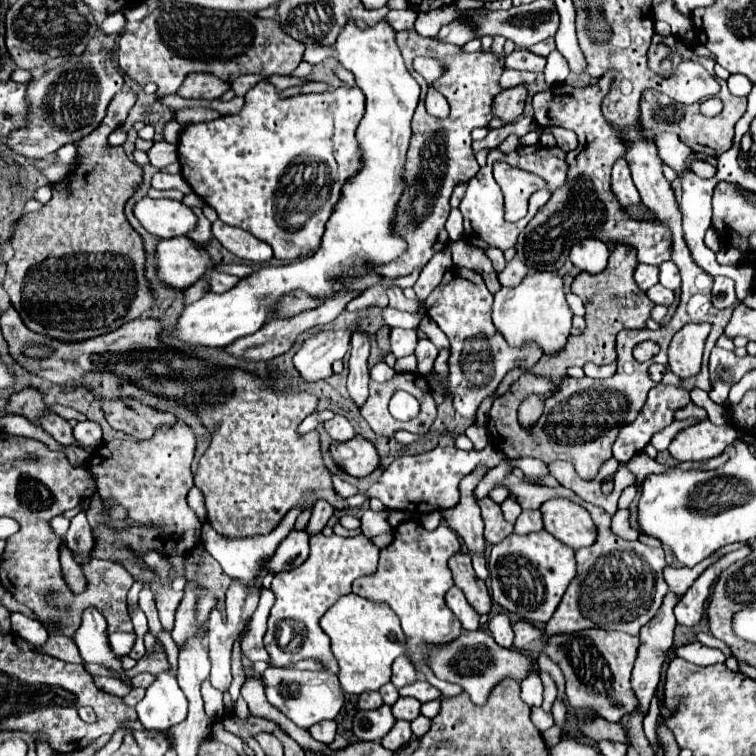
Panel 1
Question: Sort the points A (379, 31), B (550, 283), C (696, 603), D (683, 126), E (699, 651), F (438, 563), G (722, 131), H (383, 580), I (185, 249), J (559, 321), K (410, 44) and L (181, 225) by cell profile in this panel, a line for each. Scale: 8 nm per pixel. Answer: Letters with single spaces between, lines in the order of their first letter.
A
B J
C
D G
E
F H
I
K
L

